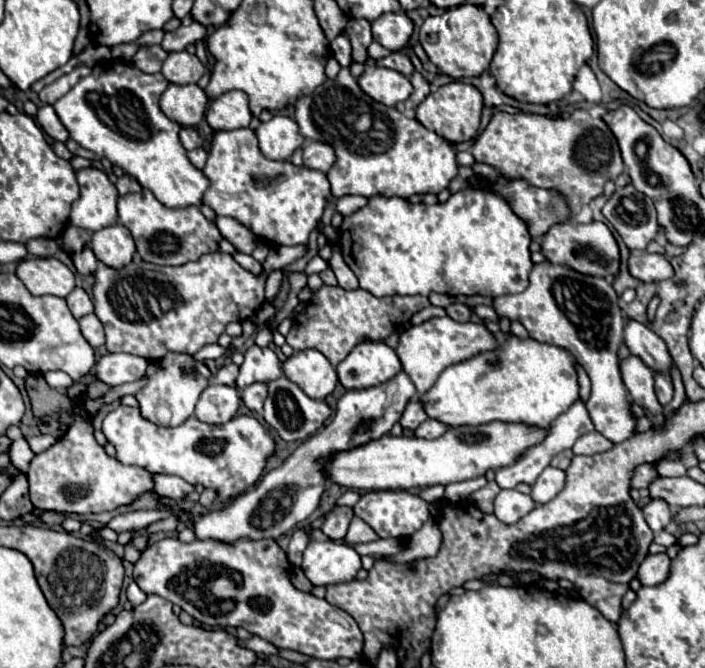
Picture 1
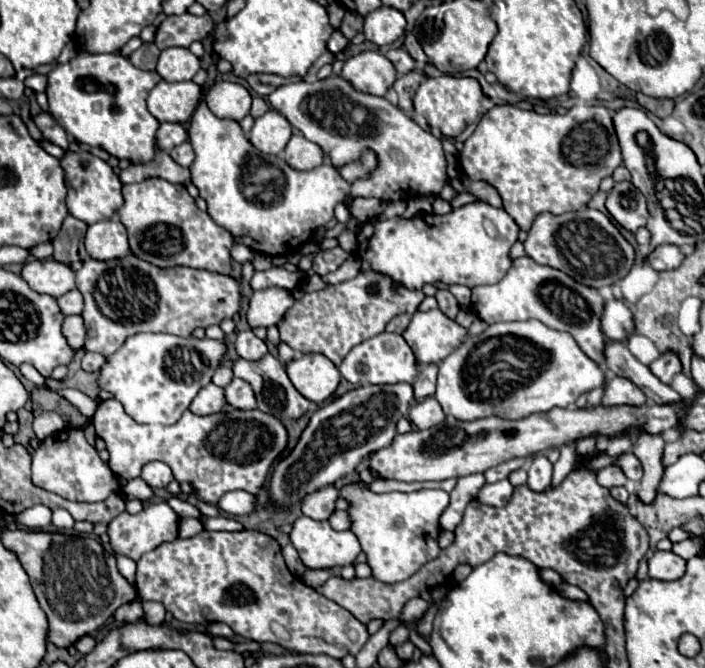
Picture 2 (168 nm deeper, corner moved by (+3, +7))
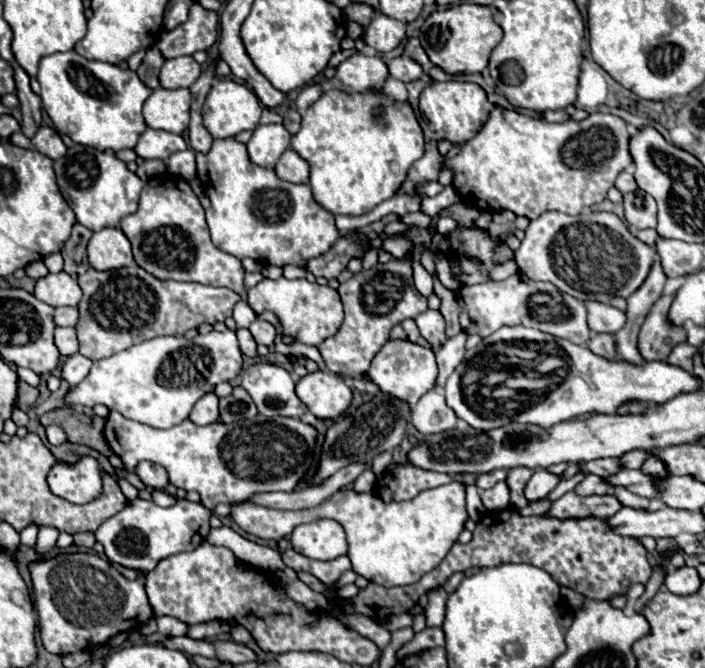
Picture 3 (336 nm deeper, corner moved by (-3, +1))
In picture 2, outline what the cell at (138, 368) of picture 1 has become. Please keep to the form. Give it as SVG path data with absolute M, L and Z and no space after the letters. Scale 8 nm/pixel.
M84 353L82 357L82 369L88 373L98 373L98 369L102 367L104 357L100 353Z

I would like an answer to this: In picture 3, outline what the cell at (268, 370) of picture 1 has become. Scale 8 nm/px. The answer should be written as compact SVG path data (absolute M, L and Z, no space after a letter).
M238 329L238 341L240 341L240 351L242 351L246 357L258 357L256 341L254 341L254 337L250 335L248 329Z

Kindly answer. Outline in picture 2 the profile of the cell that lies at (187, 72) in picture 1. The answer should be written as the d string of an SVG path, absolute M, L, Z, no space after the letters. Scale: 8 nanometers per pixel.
M170 47L164 49L158 57L156 71L164 81L188 81L200 69L200 61L190 49Z

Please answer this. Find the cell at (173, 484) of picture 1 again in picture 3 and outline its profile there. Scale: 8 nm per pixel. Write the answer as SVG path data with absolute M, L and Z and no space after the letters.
M142 461L136 467L136 473L146 487L152 487L152 489L158 489L158 491L164 491L166 485L170 483L168 473L164 471L164 467L160 467L156 463L150 463L150 461Z

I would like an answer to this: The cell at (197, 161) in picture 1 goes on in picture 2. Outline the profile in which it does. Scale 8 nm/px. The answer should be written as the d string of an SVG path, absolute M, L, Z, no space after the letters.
M184 141L182 145L178 145L178 147L174 147L174 149L170 151L170 157L172 157L178 165L188 167L188 165L194 161L194 151L192 151L192 145L190 145L188 141Z

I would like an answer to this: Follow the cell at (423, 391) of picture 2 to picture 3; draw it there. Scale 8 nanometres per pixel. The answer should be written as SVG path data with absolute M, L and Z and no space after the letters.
M464 333L454 335L452 339L448 339L438 351L436 351L436 363L438 363L438 379L436 379L436 387L444 387L448 375L458 367L458 363L464 359L466 353L466 337Z

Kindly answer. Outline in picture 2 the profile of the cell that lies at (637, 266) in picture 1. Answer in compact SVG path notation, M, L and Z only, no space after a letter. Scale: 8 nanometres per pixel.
M664 243L664 245L658 245L658 249L648 257L646 263L656 271L670 271L670 269L676 269L682 261L684 261L684 255L680 247L672 243Z

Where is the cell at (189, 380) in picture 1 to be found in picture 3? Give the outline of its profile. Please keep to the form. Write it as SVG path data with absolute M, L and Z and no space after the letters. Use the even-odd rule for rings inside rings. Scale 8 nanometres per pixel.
M210 331L194 339L154 337L108 359L94 361L90 375L66 395L66 405L94 407L96 403L102 403L132 421L158 429L172 429L188 419L194 403L204 393L210 393L220 381L234 379L240 369L242 353L236 331ZM160 371L164 383L160 383Z

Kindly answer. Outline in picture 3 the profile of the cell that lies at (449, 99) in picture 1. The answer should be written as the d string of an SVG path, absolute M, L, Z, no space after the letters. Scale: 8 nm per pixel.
M448 81L448 83L432 83L420 95L420 111L426 115L430 127L440 139L448 139L450 143L466 143L470 141L486 123L492 105L486 97L486 91L476 83L462 83L462 81Z

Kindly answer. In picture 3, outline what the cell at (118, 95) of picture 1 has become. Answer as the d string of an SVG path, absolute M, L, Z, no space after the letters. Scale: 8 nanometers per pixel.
M66 51L48 55L40 61L38 81L44 109L54 127L66 133L74 143L98 151L134 149L136 139L148 129L142 117L142 105L154 89L132 69L122 69L104 61L88 61L76 51Z

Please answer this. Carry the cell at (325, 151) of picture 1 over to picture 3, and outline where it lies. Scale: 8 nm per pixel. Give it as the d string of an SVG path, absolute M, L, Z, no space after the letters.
M292 149L282 153L282 157L280 157L280 161L276 163L274 169L276 169L276 175L280 179L284 179L284 181L290 181L290 183L308 183L310 167Z

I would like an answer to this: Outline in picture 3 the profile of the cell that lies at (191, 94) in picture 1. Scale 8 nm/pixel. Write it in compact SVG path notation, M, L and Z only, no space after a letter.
M158 87L144 103L144 119L152 129L182 133L190 123L190 89Z

